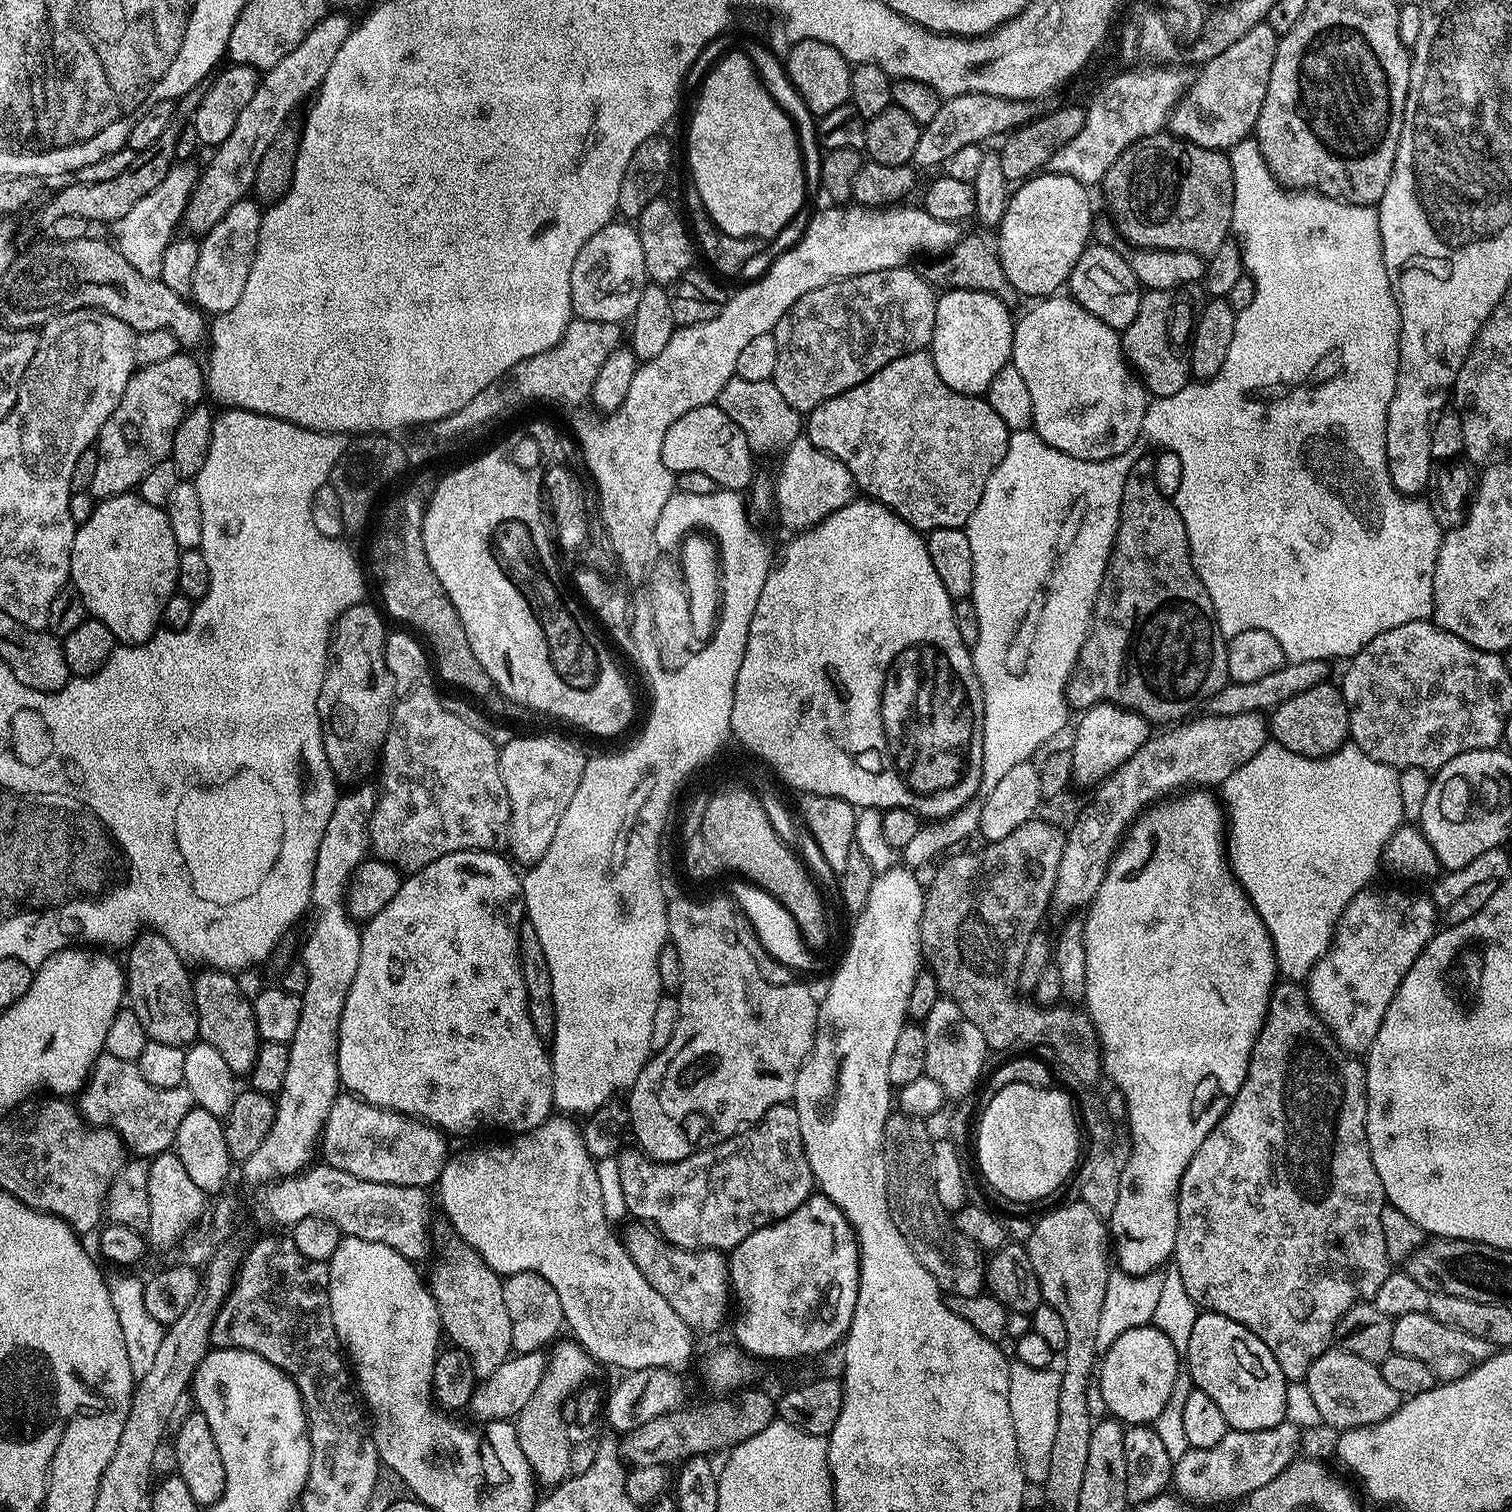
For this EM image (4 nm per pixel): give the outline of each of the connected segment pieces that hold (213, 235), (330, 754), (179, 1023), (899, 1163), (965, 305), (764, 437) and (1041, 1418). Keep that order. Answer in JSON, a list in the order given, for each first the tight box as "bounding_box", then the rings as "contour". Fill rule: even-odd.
[{"bounding_box":[191,198,262,314],"contour":[[[245,198],[234,202],[230,210],[199,241],[198,263],[194,265],[194,282],[191,299],[205,314],[219,314],[234,310],[246,278],[250,278],[250,266],[256,260],[256,247],[260,241],[260,218],[262,208],[255,199]]]},{"bounding_box":[318,602,398,786],"contour":[[[361,602],[350,606],[337,618],[328,645],[328,669],[318,698],[326,758],[337,781],[341,785],[348,784],[344,786],[359,785],[371,777],[368,776],[371,772],[373,775],[398,699],[396,683],[386,666],[385,617],[377,608]]]},{"bounding_box":[126,929,199,1048],"contour":[[[152,929],[140,932],[129,944],[127,952],[126,980],[130,1006],[141,1019],[148,1039],[183,1048],[195,1043],[199,1037],[197,1006],[193,998],[193,977],[184,958],[164,935]]]},{"bounding_box":[884,1110,986,1296],"contour":[[[899,1110],[889,1115],[888,1121],[884,1123],[884,1161],[888,1164],[888,1205],[894,1226],[908,1241],[912,1252],[915,1253],[920,1264],[930,1270],[941,1289],[958,1296],[979,1296],[986,1284],[986,1260],[981,1249],[977,1248],[968,1237],[956,1231],[949,1213],[944,1211],[938,1202],[938,1194],[932,1180],[932,1150],[934,1147],[934,1136],[928,1133],[928,1128],[923,1119],[907,1115]]]},{"bounding_box":[930,288,1014,396],"contour":[[[953,288],[945,291],[936,302],[936,325],[934,326],[934,334],[930,345],[930,355],[934,366],[938,370],[938,374],[942,378],[942,382],[946,382],[946,386],[953,388],[955,392],[963,392],[965,396],[980,396],[987,393],[990,382],[1002,369],[1005,368],[1012,359],[1012,334],[1014,331],[1014,316],[1011,316],[1009,305],[1004,304],[996,296],[991,296],[985,292],[971,292],[965,288]]]},{"bounding_box":[714,375,801,453],"contour":[[[735,375],[731,380],[726,382],[726,386],[722,386],[722,390],[714,403],[727,414],[727,416],[734,418],[734,422],[738,422],[738,426],[742,426],[742,434],[746,434],[746,442],[752,448],[753,453],[783,453],[785,449],[789,448],[791,443],[801,435],[801,413],[796,412],[794,406],[790,406],[790,402],[786,402],[786,398],[782,398],[782,390],[778,390],[778,386],[773,384],[771,380],[767,380],[766,382],[746,382],[746,378]]]},{"bounding_box":[1008,1362,1060,1486],"contour":[[[1016,1362],[1008,1369],[1008,1381],[1010,1382],[1010,1418],[1014,1422],[1018,1454],[1021,1462],[1024,1463],[1024,1478],[1029,1485],[1042,1486],[1046,1482],[1046,1474],[1050,1474],[1050,1450],[1054,1446],[1054,1430],[1058,1430],[1060,1377],[1052,1368],[1035,1368]]]}]

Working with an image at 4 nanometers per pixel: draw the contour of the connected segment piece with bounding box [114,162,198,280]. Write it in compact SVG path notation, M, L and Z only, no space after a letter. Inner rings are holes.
M176 162L162 182L154 187L144 198L139 199L127 214L114 225L116 237L114 243L122 258L142 274L147 280L159 280L162 274L162 258L166 246L174 238L174 233L181 227L184 211L192 191L198 183L198 168L192 162Z

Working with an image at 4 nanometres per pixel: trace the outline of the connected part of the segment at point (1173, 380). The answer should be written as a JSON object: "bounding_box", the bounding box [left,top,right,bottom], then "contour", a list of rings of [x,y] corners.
{"bounding_box":[1122,291,1192,397],"contour":[[[1145,291],[1141,295],[1138,314],[1134,322],[1130,322],[1130,326],[1122,332],[1123,359],[1135,369],[1144,387],[1153,397],[1178,394],[1178,390],[1182,390],[1190,383],[1192,376],[1189,349],[1185,345],[1174,343],[1170,338],[1168,317],[1174,305],[1172,296],[1171,291]]]}

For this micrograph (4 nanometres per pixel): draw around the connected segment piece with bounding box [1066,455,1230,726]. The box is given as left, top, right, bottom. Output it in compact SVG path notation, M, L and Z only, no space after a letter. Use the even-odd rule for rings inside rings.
M1151 455L1140 456L1133 462L1132 469L1129 470L1128 477L1122 480L1122 487L1118 492L1118 523L1114 528L1112 552L1108 555L1108 568L1104 572L1103 582L1100 583L1100 592L1096 595L1096 607L1092 609L1092 628L1088 631L1088 640L1082 646L1080 657L1076 660L1076 666L1072 670L1072 676L1068 679L1066 695L1069 705L1073 709L1083 710L1092 708L1101 702L1117 704L1119 708L1137 712L1153 725L1168 726L1173 722L1180 722L1191 717L1197 711L1195 708L1203 700L1211 701L1229 682L1228 645L1217 625L1206 586L1200 581L1200 576L1192 564L1192 554L1188 550L1188 535L1186 526L1182 522L1182 514L1177 510L1175 503L1158 490L1158 486L1154 482L1153 457Z

